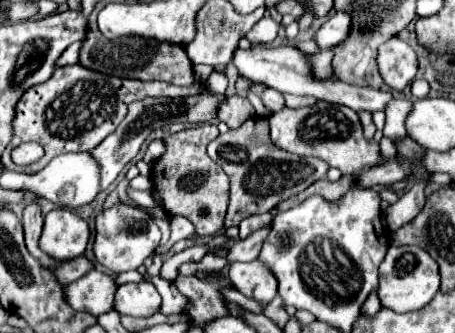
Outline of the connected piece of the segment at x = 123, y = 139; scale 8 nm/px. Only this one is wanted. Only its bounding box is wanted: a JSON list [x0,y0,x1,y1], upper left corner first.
[90,91,220,191]

